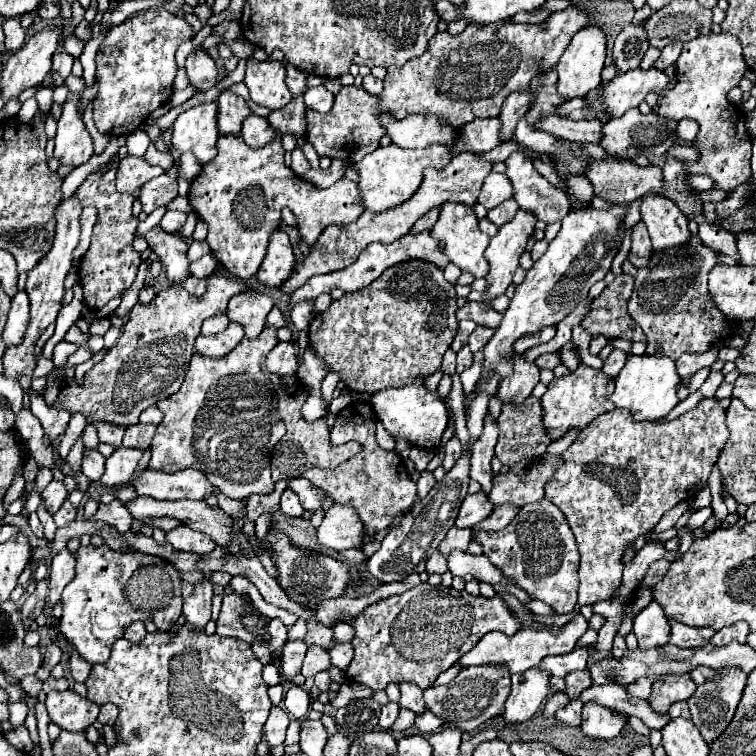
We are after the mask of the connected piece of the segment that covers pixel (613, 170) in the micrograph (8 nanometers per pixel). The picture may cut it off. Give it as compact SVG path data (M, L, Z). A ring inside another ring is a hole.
M596 159L588 165L586 179L592 183L594 195L608 203L626 205L662 189L660 167L640 167L626 159Z

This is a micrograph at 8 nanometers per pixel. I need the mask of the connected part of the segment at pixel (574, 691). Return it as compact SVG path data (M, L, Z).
M582 669L582 671L572 671L566 675L566 695L570 699L578 699L580 691L590 687L592 685L592 677L588 673L588 669Z

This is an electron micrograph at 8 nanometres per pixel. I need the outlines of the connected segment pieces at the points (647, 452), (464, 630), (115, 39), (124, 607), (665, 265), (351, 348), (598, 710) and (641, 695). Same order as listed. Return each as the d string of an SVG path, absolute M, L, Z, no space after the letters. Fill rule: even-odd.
M702 399L698 407L676 417L674 421L634 421L624 409L612 409L598 415L588 427L584 427L578 439L564 451L564 463L556 471L545 487L545 498L560 507L566 515L568 525L580 547L580 589L578 605L592 605L596 601L606 601L618 587L622 577L620 557L628 543L652 529L660 517L670 511L676 503L694 497L708 484L712 465L718 459L720 449L728 439L728 429L724 423L726 415L718 401Z
M420 583L404 595L394 595L366 607L350 625L356 635L352 639L354 659L346 669L346 677L374 691L384 689L390 681L414 681L420 689L426 689L486 633L504 631L514 635L520 629L520 623L500 597L474 597L466 589L454 591L452 587L432 587L430 583ZM410 635L412 643L404 643Z
M166 9L142 11L108 29L96 53L94 85L98 85L98 93L92 99L92 119L100 133L130 135L156 107L168 103L178 71L174 53L192 35L194 29Z
M88 545L76 551L76 577L62 591L62 617L60 631L78 649L88 663L104 663L110 657L110 649L134 621L152 619L158 631L168 631L182 615L182 573L166 559L144 553L120 553L108 545Z
M692 237L688 245L654 253L648 267L638 269L628 313L646 333L648 355L678 359L682 353L702 353L708 351L712 343L722 341L736 331L738 323L728 321L714 303L708 301L708 271L718 263L714 253L716 251L704 247L698 237Z
M410 259L398 263L396 267L388 267L388 271L384 271L384 275L368 287L356 293L344 293L344 297L332 301L322 315L316 315L308 329L310 347L350 389L372 395L388 387L410 385L416 379L428 377L440 369L442 355L452 345L458 329L456 309L454 285L444 279L444 271L424 259Z
M586 703L582 709L580 731L584 731L588 739L614 739L624 725L626 717L618 711L606 709L596 703Z
M638 679L638 681L634 681L634 683L630 683L626 687L626 693L632 695L632 697L636 697L636 699L648 699L650 687L652 687L650 679Z

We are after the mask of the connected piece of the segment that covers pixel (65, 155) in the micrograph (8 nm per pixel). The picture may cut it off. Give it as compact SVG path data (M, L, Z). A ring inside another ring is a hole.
M68 93L62 117L58 119L58 133L56 133L56 147L54 147L54 157L62 165L70 165L70 167L84 165L94 155L92 137L76 111L78 99L80 93Z

